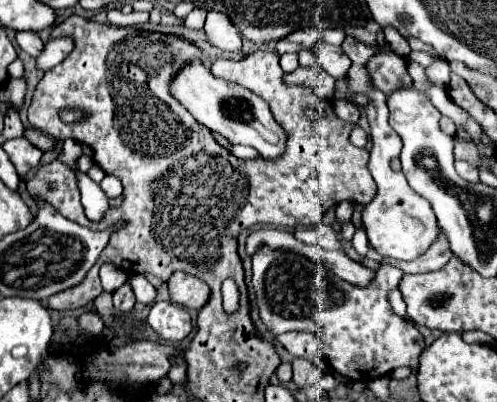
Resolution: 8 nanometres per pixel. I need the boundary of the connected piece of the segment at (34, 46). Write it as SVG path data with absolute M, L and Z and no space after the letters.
M18 31L16 33L16 43L20 45L22 51L26 51L32 57L38 57L40 51L44 49L44 43L38 37L38 33L32 33L32 31Z

